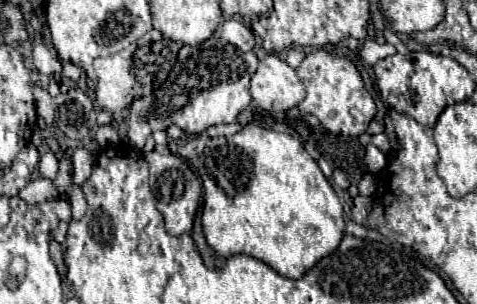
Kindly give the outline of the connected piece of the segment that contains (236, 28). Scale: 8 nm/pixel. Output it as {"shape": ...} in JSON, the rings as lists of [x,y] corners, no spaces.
{"shape":[[[229,19],[221,25],[221,37],[233,45],[237,45],[241,51],[253,51],[255,47],[255,35],[251,33],[251,29],[237,21],[237,19]]]}

